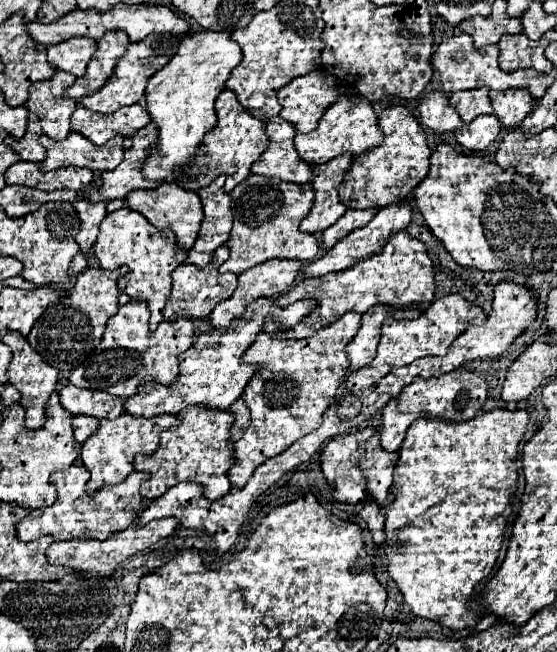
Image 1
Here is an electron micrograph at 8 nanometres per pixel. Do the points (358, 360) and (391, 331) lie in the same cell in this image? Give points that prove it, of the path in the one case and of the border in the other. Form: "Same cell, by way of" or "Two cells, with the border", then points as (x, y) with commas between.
Two cells, with the border (350, 371), (362, 369), (362, 367), (366, 367), (366, 365), (369, 365), (374, 360), (381, 339), (381, 328), (385, 320), (389, 318), (407, 320)

